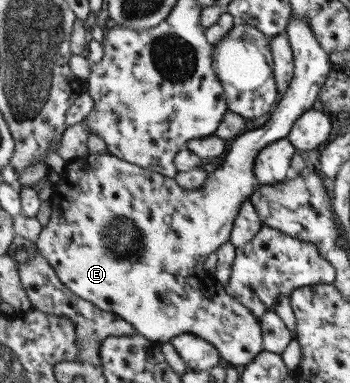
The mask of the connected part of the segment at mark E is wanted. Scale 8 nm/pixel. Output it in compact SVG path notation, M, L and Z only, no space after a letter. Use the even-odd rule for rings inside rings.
M290 17L289 21L290 23L286 25L284 32L288 39L288 44L293 57L293 76L288 87L282 93L281 99L276 103L276 108L270 113L269 119L261 126L252 130L246 130L239 136L236 136L226 155L224 155L223 164L217 169L214 169L212 173L206 175L204 183L199 188L183 190L174 178L164 177L156 170L144 169L142 166L134 165L129 161L124 161L114 154L103 153L102 155L92 155L88 153L88 155L82 158L67 162L66 170L62 173L62 179L56 183L56 187L61 193L72 195L76 200L52 201L54 210L52 211L50 222L42 230L40 237L36 241L36 245L43 253L43 256L50 262L50 265L56 270L62 283L65 283L74 293L76 293L76 295L82 297L82 299L92 302L96 307L99 307L104 311L110 311L119 315L122 319L131 323L144 337L150 338L157 344L168 342L170 339L173 339L173 337L181 335L181 333L191 333L196 337L200 337L204 341L210 342L210 345L213 345L214 349L217 349L220 359L224 359L228 365L234 367L236 365L245 366L257 355L257 353L260 353L260 351L263 350L261 346L261 329L259 328L260 322L249 312L247 307L244 307L239 301L230 297L215 277L211 277L204 271L204 261L206 261L206 256L209 253L215 253L218 247L229 241L229 233L233 224L233 219L236 217L237 209L244 200L249 199L249 195L254 190L254 185L256 184L254 179L254 156L264 148L265 145L285 138L289 129L292 127L294 120L298 119L298 116L300 116L301 113L311 109L311 105L316 101L320 88L327 77L327 73L330 71L330 67L333 66L332 63L328 61L327 53L318 45L316 39L314 39L310 27L306 25L306 20Z

